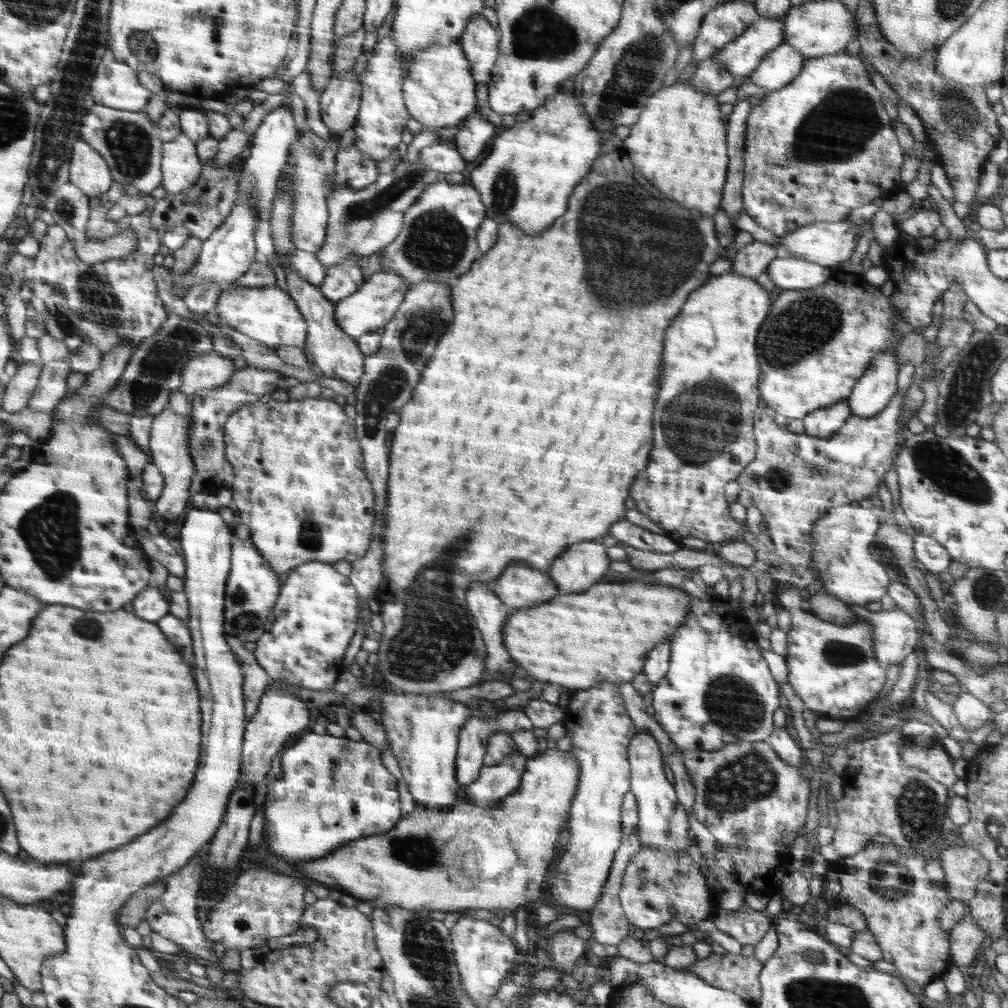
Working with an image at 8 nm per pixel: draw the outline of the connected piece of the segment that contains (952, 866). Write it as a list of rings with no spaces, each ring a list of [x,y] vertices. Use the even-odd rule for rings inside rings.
[[[954,845],[944,847],[941,865],[945,879],[942,881],[950,899],[969,901],[977,894],[977,884],[989,873],[989,862],[975,848]]]

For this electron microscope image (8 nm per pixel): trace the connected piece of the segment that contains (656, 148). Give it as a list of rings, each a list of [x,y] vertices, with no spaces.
[[[676,81],[670,87],[658,89],[647,98],[639,119],[631,126],[628,137],[623,140],[622,148],[626,151],[634,170],[641,177],[650,180],[651,186],[660,190],[670,200],[678,202],[681,208],[696,210],[702,217],[714,217],[723,198],[723,188],[727,179],[729,156],[727,155],[726,118],[722,117],[714,94],[698,92],[689,81]]]

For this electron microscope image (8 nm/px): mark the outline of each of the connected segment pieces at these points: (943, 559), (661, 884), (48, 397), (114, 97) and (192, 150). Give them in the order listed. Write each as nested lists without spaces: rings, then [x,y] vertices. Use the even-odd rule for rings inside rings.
[[[927,534],[914,535],[913,551],[915,558],[922,562],[923,567],[935,574],[946,571],[953,561],[951,554]]]
[[[642,846],[626,865],[619,899],[624,914],[633,928],[656,929],[670,920],[686,926],[708,920],[716,910],[716,899],[710,894],[706,872],[700,870],[687,854],[673,856],[651,846]],[[702,872],[702,874],[700,874]],[[676,910],[676,914],[672,914]]]
[[[68,360],[43,362],[40,378],[37,380],[33,395],[27,408],[38,414],[47,414],[55,410],[56,405],[68,393],[67,377],[71,372]]]
[[[110,49],[103,54],[89,91],[102,106],[134,112],[146,108],[153,93],[141,84],[138,71],[121,63]]]
[[[180,133],[174,140],[163,145],[162,184],[168,194],[179,194],[190,189],[202,176],[203,162],[199,159],[198,146],[186,134]]]

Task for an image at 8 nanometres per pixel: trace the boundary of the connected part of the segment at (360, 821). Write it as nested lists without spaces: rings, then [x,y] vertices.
[[[309,732],[285,748],[281,755],[281,770],[270,786],[270,795],[266,796],[264,804],[267,826],[263,830],[263,836],[274,860],[292,865],[312,858],[322,858],[348,840],[358,840],[392,830],[395,828],[394,824],[398,824],[398,820],[402,818],[396,778],[382,766],[380,750],[372,748],[365,741],[336,738],[328,733],[318,736]]]

